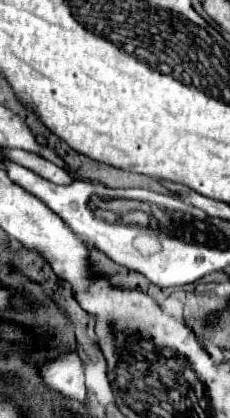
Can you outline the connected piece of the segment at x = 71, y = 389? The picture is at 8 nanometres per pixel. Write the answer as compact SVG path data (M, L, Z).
M67 353L51 361L41 363L41 377L45 383L59 391L61 395L77 401L85 401L85 375L83 375L83 361L77 353Z

